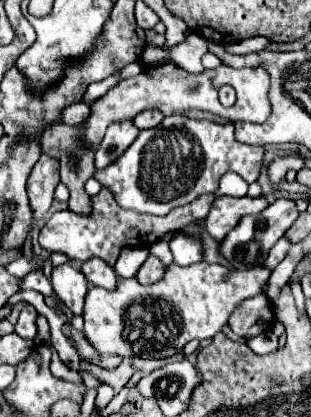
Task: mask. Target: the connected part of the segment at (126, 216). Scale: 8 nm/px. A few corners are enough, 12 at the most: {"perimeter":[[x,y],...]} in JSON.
{"perimeter":[[110,189],[92,213],[54,213],[38,241],[50,253],[114,265],[202,221],[214,195],[158,217],[122,209]]}

